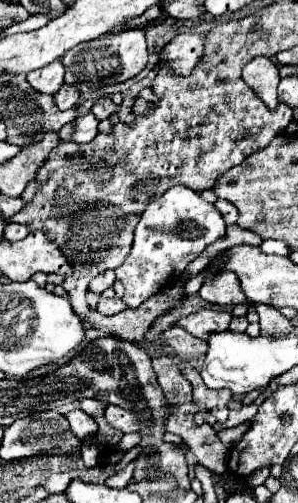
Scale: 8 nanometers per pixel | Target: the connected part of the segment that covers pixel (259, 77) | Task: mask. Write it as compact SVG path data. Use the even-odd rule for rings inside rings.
M254 58L252 62L248 62L242 70L242 78L270 110L276 108L280 76L276 64L270 58Z

